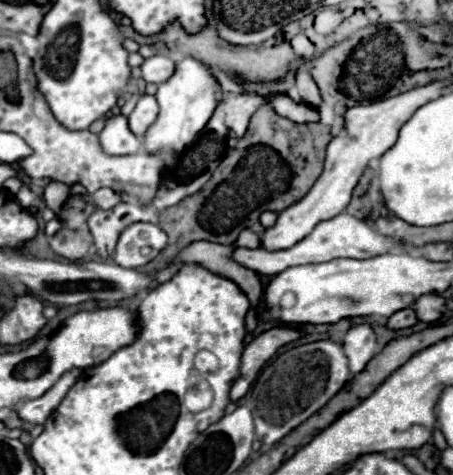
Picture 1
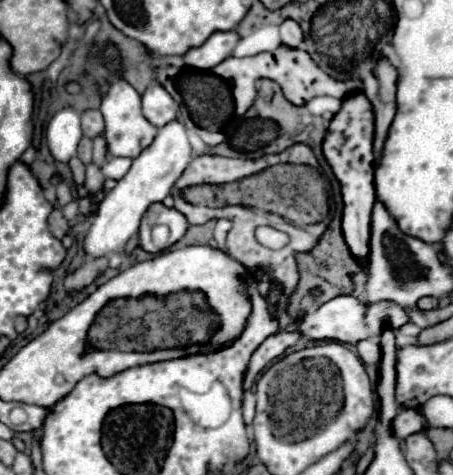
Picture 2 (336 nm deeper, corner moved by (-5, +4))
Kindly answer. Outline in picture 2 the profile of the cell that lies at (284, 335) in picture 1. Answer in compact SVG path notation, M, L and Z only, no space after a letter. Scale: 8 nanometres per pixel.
M336 296L322 304L320 308L308 312L304 320L300 322L302 338L312 340L338 340L344 344L358 344L364 338L380 336L382 328L390 324L392 330L398 330L400 326L408 324L408 312L402 306L396 306L394 302L378 302L378 304L364 304L356 296Z

